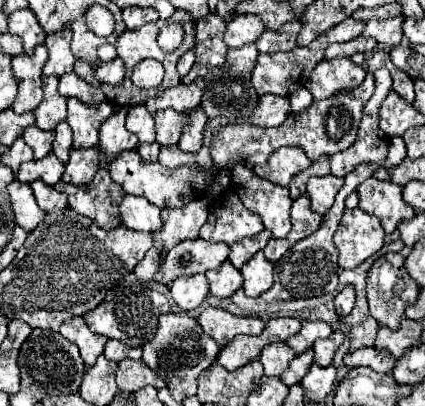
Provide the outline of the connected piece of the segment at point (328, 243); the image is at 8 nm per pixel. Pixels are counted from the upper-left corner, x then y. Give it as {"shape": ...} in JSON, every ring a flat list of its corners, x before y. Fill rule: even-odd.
{"shape":[[361,164,357,166,353,172,349,172,345,176,345,183,341,192,335,198,333,208,323,216,323,222,319,226,317,232,313,232,313,236,307,236,305,240,297,242,293,248,289,248,289,252,285,256,281,256,281,260,275,264,275,284,269,292,261,294,263,302,273,302,273,300,295,300,295,298,313,298,313,296,321,296,327,292,333,292,337,288,337,248,333,244,333,234,337,230,337,224,341,220,341,212,345,208,345,198,355,192,355,188,367,180,371,174,375,172,375,164]]}

